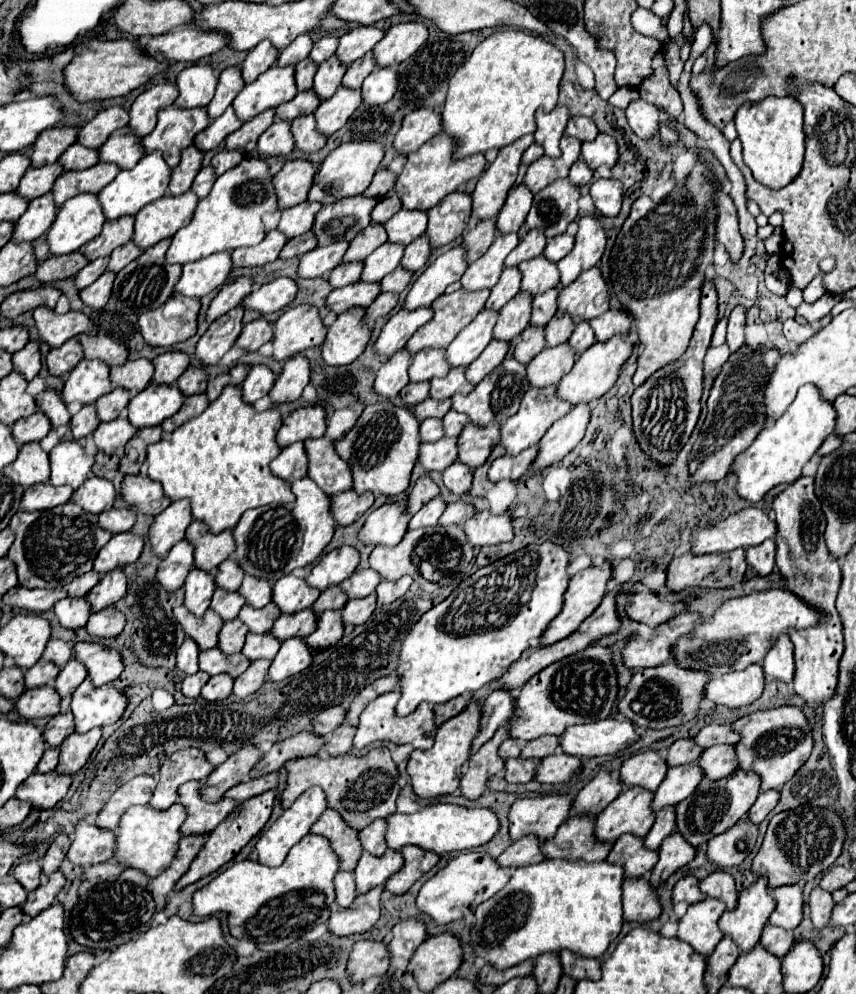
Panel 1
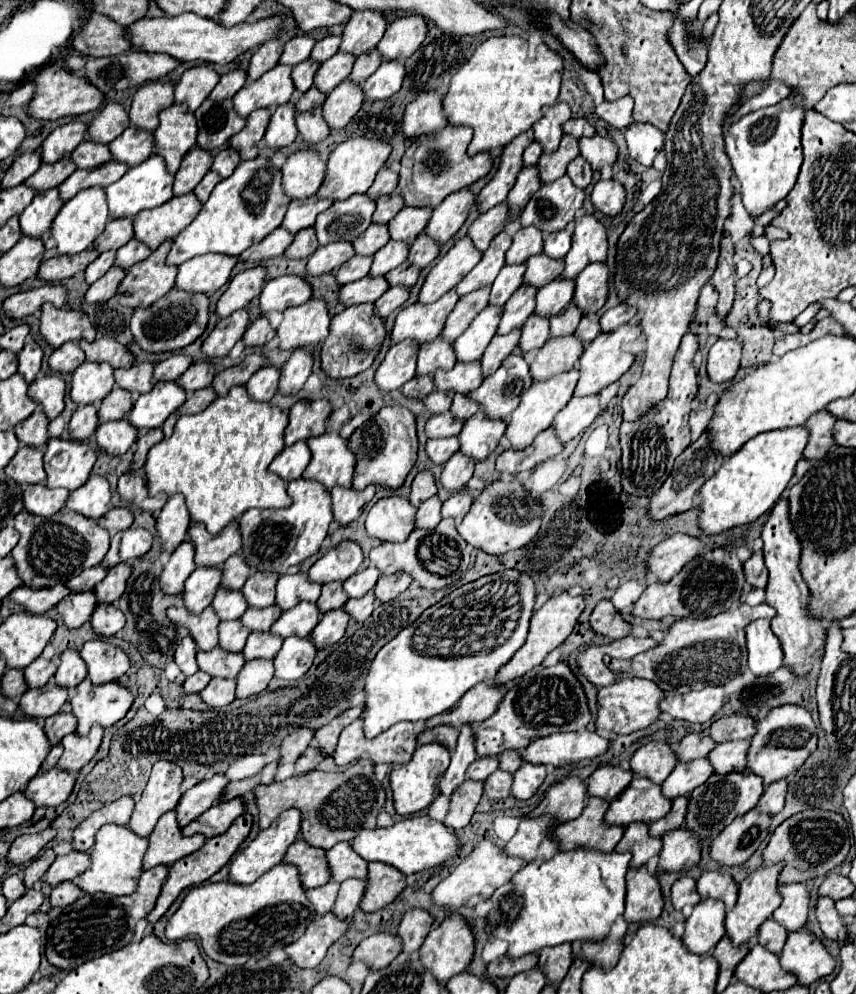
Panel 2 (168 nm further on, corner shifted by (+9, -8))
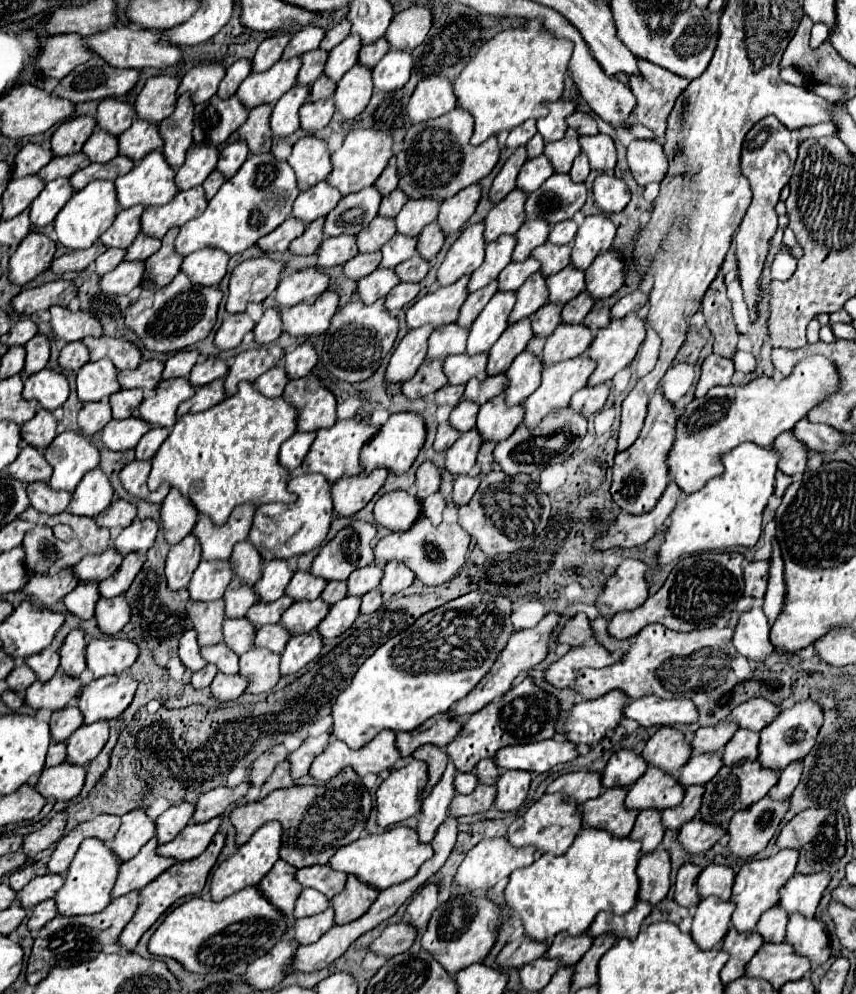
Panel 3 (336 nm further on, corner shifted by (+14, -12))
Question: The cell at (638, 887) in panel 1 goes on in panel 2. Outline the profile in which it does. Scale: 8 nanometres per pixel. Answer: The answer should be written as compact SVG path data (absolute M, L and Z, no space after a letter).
M645 868L627 872L627 898L623 918L627 922L649 922L659 918L663 898L659 882Z

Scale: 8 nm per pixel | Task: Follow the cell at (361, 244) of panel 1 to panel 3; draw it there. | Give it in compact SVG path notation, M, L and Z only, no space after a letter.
M376 216L368 228L358 234L358 250L360 252L376 252L380 250L392 236L396 234L394 218Z

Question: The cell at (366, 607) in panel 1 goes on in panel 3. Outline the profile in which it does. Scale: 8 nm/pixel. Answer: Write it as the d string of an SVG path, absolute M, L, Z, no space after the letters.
M376 588L372 592L368 592L366 596L362 596L362 606L360 606L360 612L362 614L370 614L374 610L378 610L382 604L382 592Z

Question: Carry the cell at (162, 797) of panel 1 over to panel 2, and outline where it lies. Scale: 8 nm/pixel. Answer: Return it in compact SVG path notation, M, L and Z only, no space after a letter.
M161 760L153 766L147 788L141 798L135 802L135 812L129 820L129 828L139 836L149 836L159 820L159 816L167 810L173 810L183 796L181 792L183 770L167 760Z

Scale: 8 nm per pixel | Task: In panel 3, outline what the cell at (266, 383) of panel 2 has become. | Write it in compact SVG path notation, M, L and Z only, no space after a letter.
M280 366L270 368L268 372L264 372L264 374L256 380L258 390L260 390L264 396L268 396L268 398L278 398L278 396L282 396L286 384L288 384L288 376L286 376L286 370L280 368Z

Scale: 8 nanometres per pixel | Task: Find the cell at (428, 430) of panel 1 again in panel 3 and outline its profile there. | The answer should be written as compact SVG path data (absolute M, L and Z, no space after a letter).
M460 400L460 404L452 410L450 414L450 424L454 424L454 428L458 428L458 432L468 432L474 424L476 424L476 414L478 414L480 406L472 400Z

